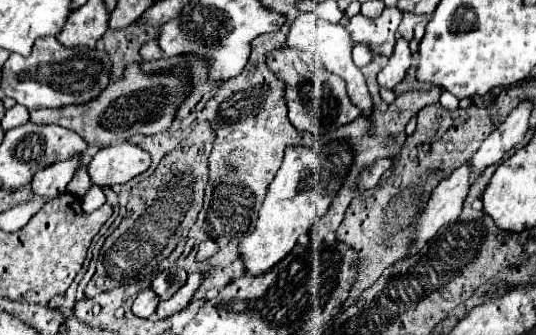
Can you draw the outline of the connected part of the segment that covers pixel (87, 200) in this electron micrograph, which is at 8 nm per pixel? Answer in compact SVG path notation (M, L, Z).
M91 186L89 192L81 198L81 208L87 208L87 212L97 210L101 204L105 204L105 194L99 186Z

